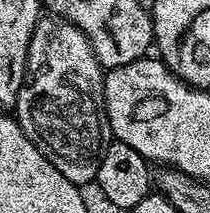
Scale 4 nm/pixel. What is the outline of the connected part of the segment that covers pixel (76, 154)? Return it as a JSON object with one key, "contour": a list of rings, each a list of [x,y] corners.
{"contour":[[[57,17],[39,18],[28,45],[26,76],[20,89],[16,118],[28,141],[32,141],[36,149],[40,149],[42,156],[56,165],[56,169],[60,169],[60,173],[64,173],[68,181],[79,185],[95,182],[98,166],[106,151],[108,124],[101,100],[103,78],[104,68],[98,64],[94,47],[86,40],[84,33],[76,29],[74,23]]]}

